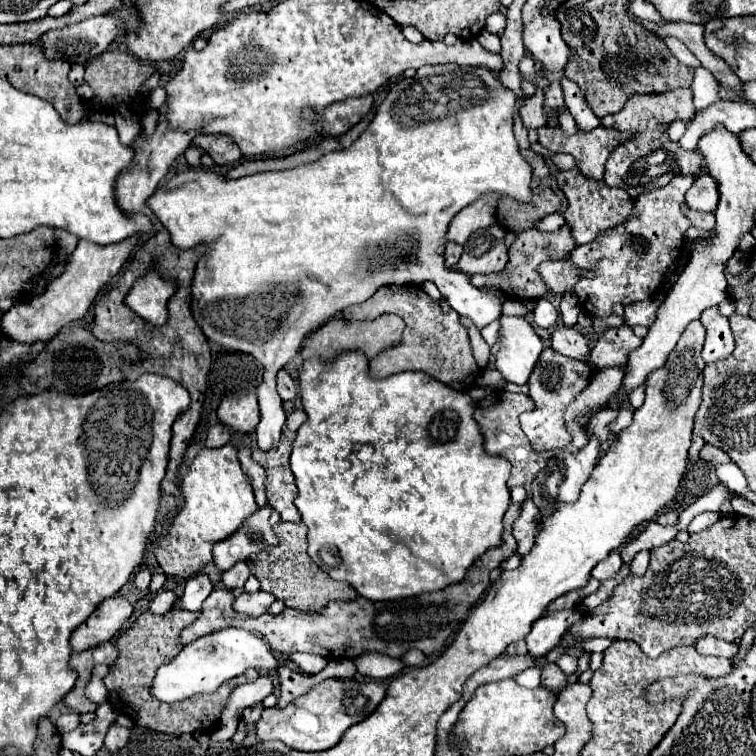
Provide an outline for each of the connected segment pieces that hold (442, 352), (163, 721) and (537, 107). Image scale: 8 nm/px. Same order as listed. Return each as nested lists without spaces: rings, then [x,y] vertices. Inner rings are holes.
[[[390,284],[378,288],[374,296],[368,298],[366,302],[344,310],[346,320],[364,320],[364,318],[370,320],[378,318],[380,314],[398,314],[400,318],[404,318],[406,330],[400,346],[388,348],[380,352],[374,360],[370,360],[372,378],[386,378],[406,370],[420,370],[458,392],[468,392],[476,384],[482,370],[472,356],[468,328],[464,328],[458,322],[460,316],[444,298],[432,300],[422,290],[422,286],[416,284],[404,284],[404,286]]]
[[[176,602],[172,606],[172,610],[164,616],[142,614],[130,630],[126,630],[124,634],[118,636],[118,640],[116,640],[116,646],[120,650],[118,662],[114,666],[110,666],[110,672],[104,678],[104,684],[108,688],[112,708],[126,714],[126,716],[130,716],[138,726],[144,726],[144,728],[150,728],[150,730],[156,730],[156,732],[164,732],[164,734],[174,734],[174,736],[180,736],[184,732],[210,734],[220,724],[220,714],[224,712],[232,690],[238,684],[252,682],[254,678],[258,678],[258,670],[248,670],[246,674],[240,674],[238,678],[232,678],[230,682],[224,682],[220,686],[220,690],[216,690],[212,694],[192,696],[188,700],[174,702],[174,704],[156,700],[152,696],[152,680],[156,676],[156,670],[162,664],[168,664],[170,660],[176,658],[176,654],[184,648],[178,642],[182,630],[200,616],[200,612],[188,612],[188,610],[180,608],[178,604],[180,602]]]
[[[538,87],[534,96],[530,96],[526,100],[526,104],[520,108],[520,118],[522,118],[522,124],[524,128],[542,128],[548,120],[544,116],[544,110],[542,110],[542,104],[544,104],[544,94]]]

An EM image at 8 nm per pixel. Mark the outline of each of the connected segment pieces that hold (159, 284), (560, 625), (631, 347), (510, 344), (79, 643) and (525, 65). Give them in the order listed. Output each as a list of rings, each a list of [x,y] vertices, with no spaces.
[[[146,274],[146,278],[140,278],[138,284],[132,286],[126,304],[156,326],[168,319],[167,302],[172,294],[174,284],[170,280],[164,282],[158,274]]]
[[[566,608],[566,610],[556,610],[548,616],[542,616],[526,636],[528,652],[534,656],[544,656],[552,648],[558,646],[562,634],[578,620],[582,614],[576,608]]]
[[[630,326],[608,328],[590,350],[590,362],[596,368],[622,368],[624,362],[628,362],[630,352],[634,352],[640,344],[642,338],[638,338]]]
[[[500,316],[500,348],[496,352],[498,372],[512,384],[528,384],[528,378],[544,350],[534,328],[516,316]]]
[[[126,596],[106,598],[90,614],[90,618],[78,630],[74,630],[74,634],[70,638],[72,650],[82,652],[82,650],[98,646],[106,640],[112,640],[130,616],[132,616],[132,604]]]
[[[524,55],[519,64],[519,71],[524,80],[536,85],[534,76],[536,74],[535,63],[529,55]]]

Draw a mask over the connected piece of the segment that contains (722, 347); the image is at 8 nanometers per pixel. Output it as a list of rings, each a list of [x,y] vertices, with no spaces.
[[[714,306],[710,310],[704,310],[700,320],[706,328],[706,340],[702,348],[702,358],[706,360],[706,364],[728,358],[734,350],[734,338],[728,326],[728,318],[722,316]]]

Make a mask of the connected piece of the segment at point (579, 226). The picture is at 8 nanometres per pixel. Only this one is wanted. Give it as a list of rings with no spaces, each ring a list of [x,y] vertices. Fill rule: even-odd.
[[[576,168],[568,170],[568,172],[560,172],[558,186],[564,192],[564,196],[568,198],[568,210],[564,214],[566,214],[568,226],[572,228],[572,238],[574,238],[576,246],[592,242],[592,238],[596,238],[598,234],[602,234],[610,228],[616,228],[634,216],[634,200],[626,194],[626,190],[612,188],[604,180],[588,178]]]

